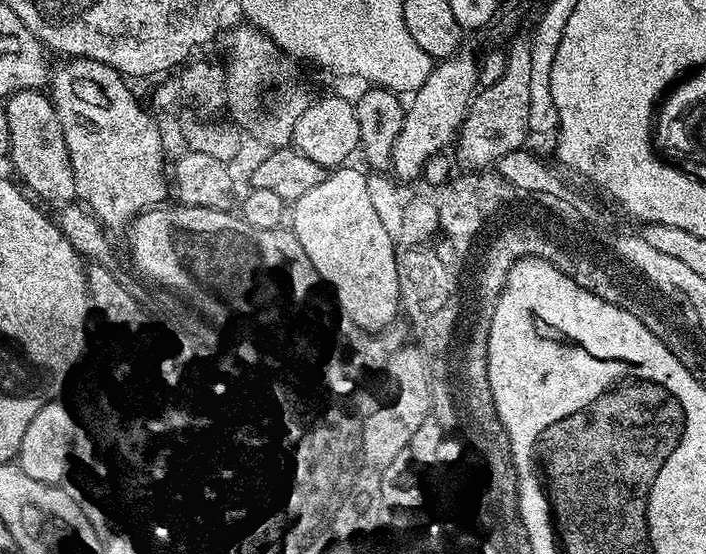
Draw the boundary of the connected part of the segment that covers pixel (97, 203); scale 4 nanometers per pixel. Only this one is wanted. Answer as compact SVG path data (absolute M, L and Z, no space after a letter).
M68 58L63 62L57 72L55 69L51 73L50 99L66 138L66 150L70 150L76 200L93 212L105 229L127 229L141 212L163 205L169 199L170 180L164 177L164 136L155 118L136 101L135 94L128 89L129 81L118 70L97 60Z

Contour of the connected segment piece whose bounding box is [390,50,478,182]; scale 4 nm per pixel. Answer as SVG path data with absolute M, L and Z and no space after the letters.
M457 50L448 59L441 59L433 67L430 78L426 78L426 82L422 82L420 89L407 101L404 125L394 142L390 165L397 181L414 181L415 176L421 175L429 156L443 153L444 147L457 139L460 124L468 113L468 105L478 88L477 67L476 56L474 58L464 50Z

